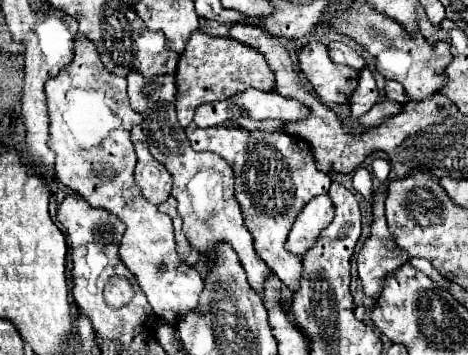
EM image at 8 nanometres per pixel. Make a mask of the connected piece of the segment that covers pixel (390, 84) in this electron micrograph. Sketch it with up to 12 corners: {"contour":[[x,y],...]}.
{"contour":[[386,81],[386,99],[394,99],[400,105],[408,103],[404,87],[400,83]]}

